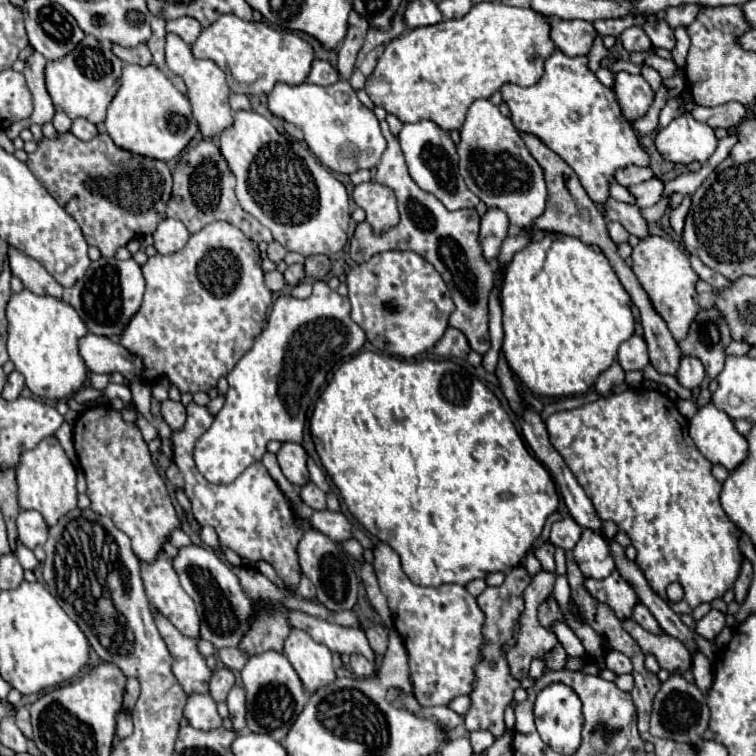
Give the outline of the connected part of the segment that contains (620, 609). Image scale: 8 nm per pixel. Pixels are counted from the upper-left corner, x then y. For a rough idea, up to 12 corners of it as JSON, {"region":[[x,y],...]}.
{"region":[[614,570],[582,586],[620,620],[632,618],[636,590]]}

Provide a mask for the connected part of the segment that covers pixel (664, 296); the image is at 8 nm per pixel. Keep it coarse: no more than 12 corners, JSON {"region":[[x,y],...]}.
{"region":[[648,236],[632,270],[674,340],[700,310],[698,276],[672,240]]}

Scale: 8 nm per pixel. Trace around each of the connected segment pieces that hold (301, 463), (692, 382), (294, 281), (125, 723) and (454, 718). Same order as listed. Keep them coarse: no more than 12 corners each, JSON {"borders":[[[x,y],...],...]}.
{"borders":[[[284,442],[278,464],[294,486],[308,482],[306,450]],[[694,356],[680,360],[676,378],[688,390],[704,380],[704,366]],[[293,264],[284,272],[286,284],[296,286],[304,277],[303,264]],[[128,712],[118,714],[118,738],[132,734],[132,718]],[[448,706],[422,708],[424,714],[456,728],[462,726],[462,716]]]}

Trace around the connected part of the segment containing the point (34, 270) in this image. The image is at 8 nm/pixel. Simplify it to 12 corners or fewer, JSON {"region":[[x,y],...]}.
{"region":[[8,248],[10,268],[34,294],[62,298],[64,288],[34,258]]}

